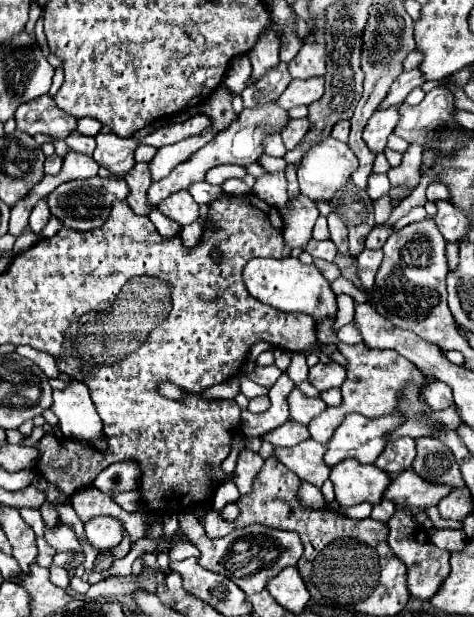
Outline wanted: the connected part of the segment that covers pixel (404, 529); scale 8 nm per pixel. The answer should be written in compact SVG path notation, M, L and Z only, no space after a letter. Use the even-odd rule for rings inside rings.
M397 509L395 515L389 519L389 547L393 553L405 563L407 567L407 585L409 593L417 599L429 599L433 593L437 593L441 581L449 575L449 553L435 547L429 539L429 535L413 525L413 513L407 509Z

